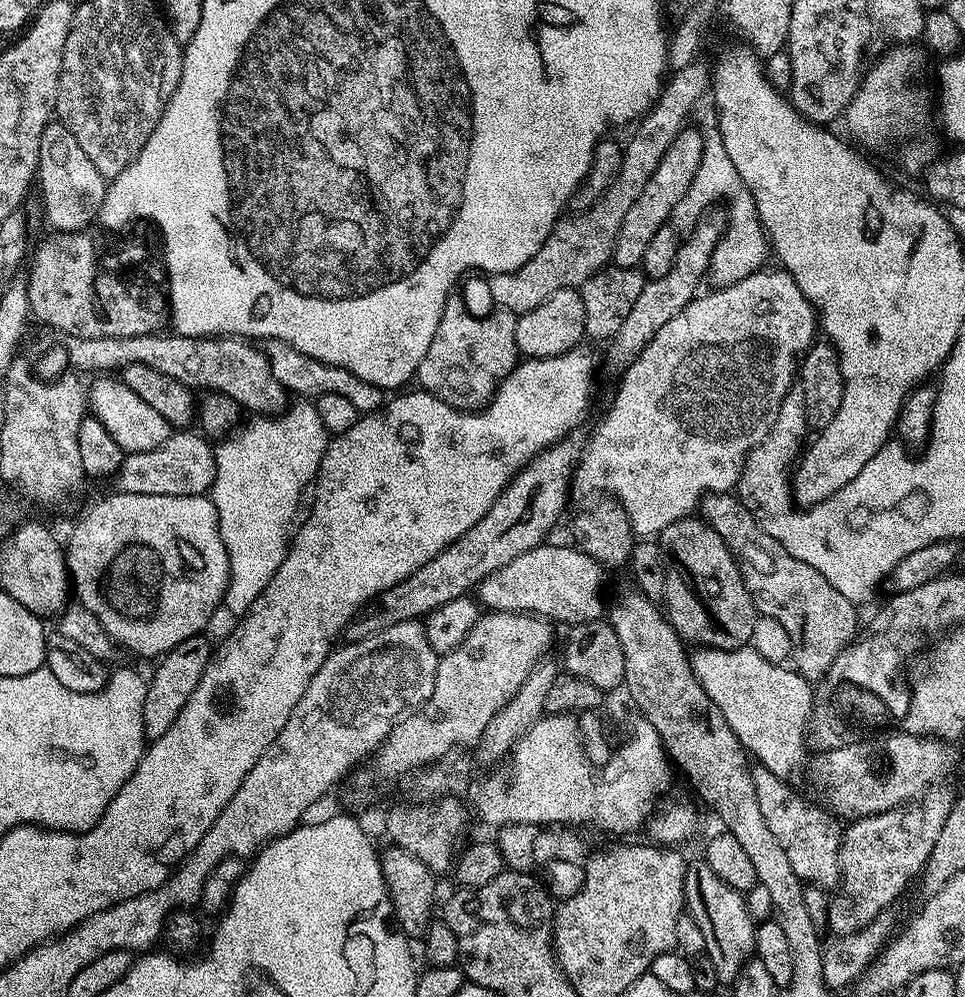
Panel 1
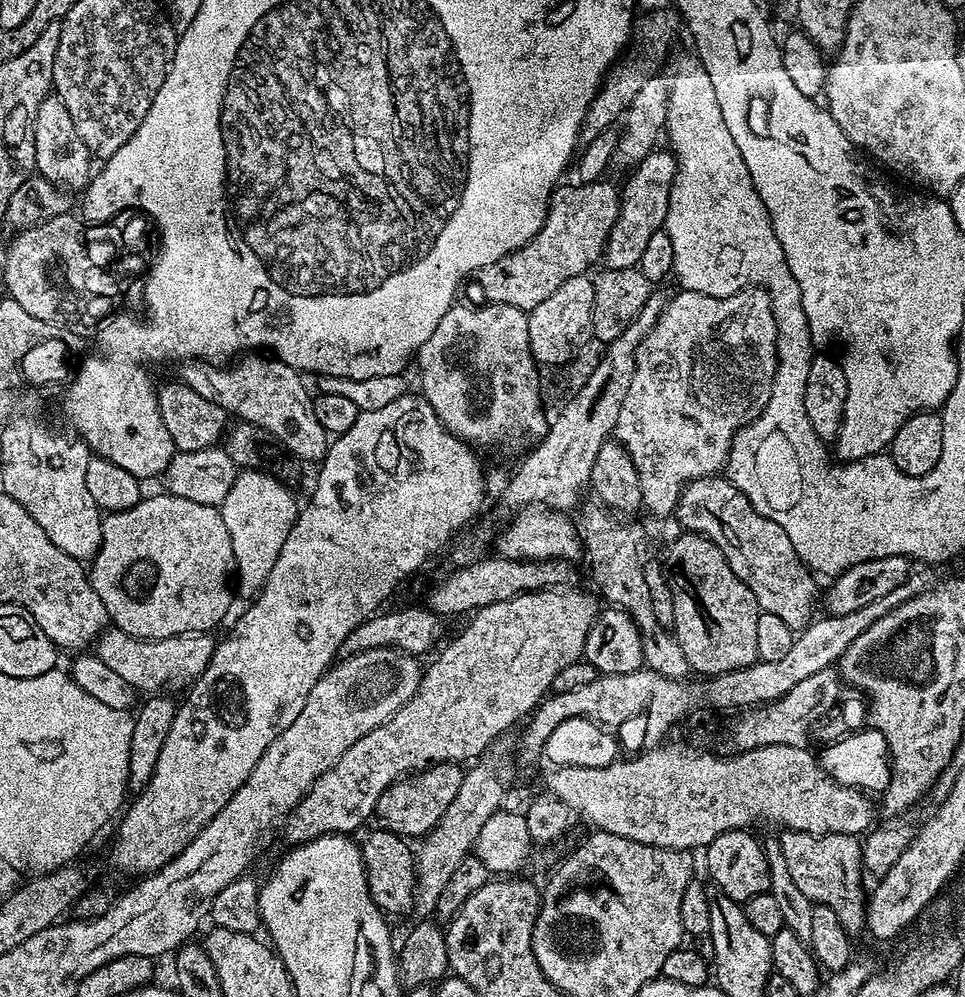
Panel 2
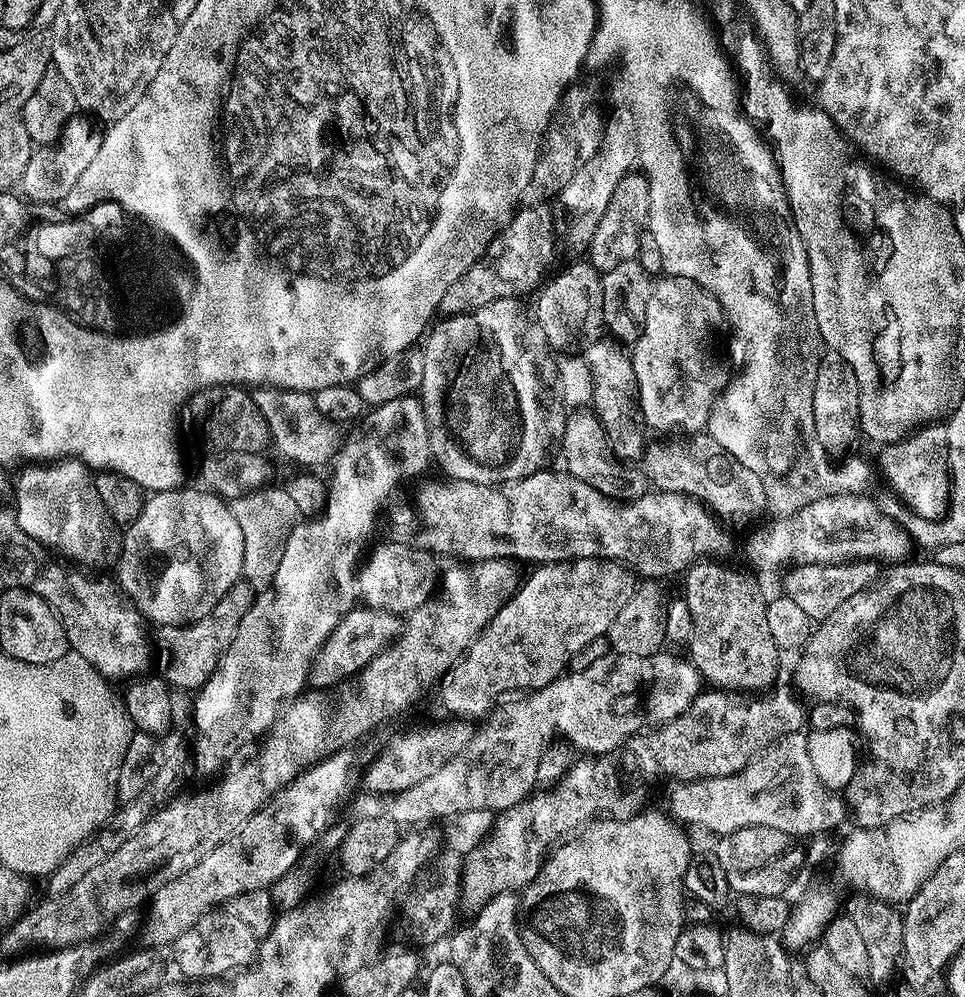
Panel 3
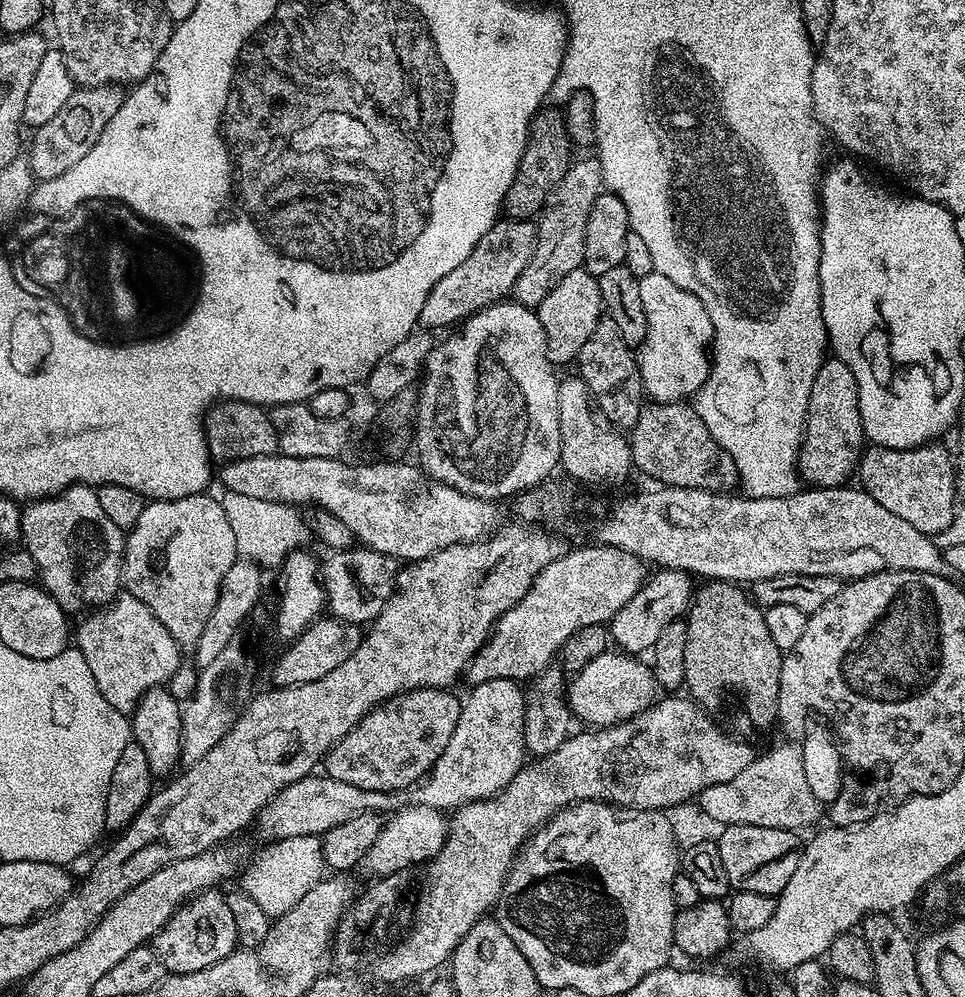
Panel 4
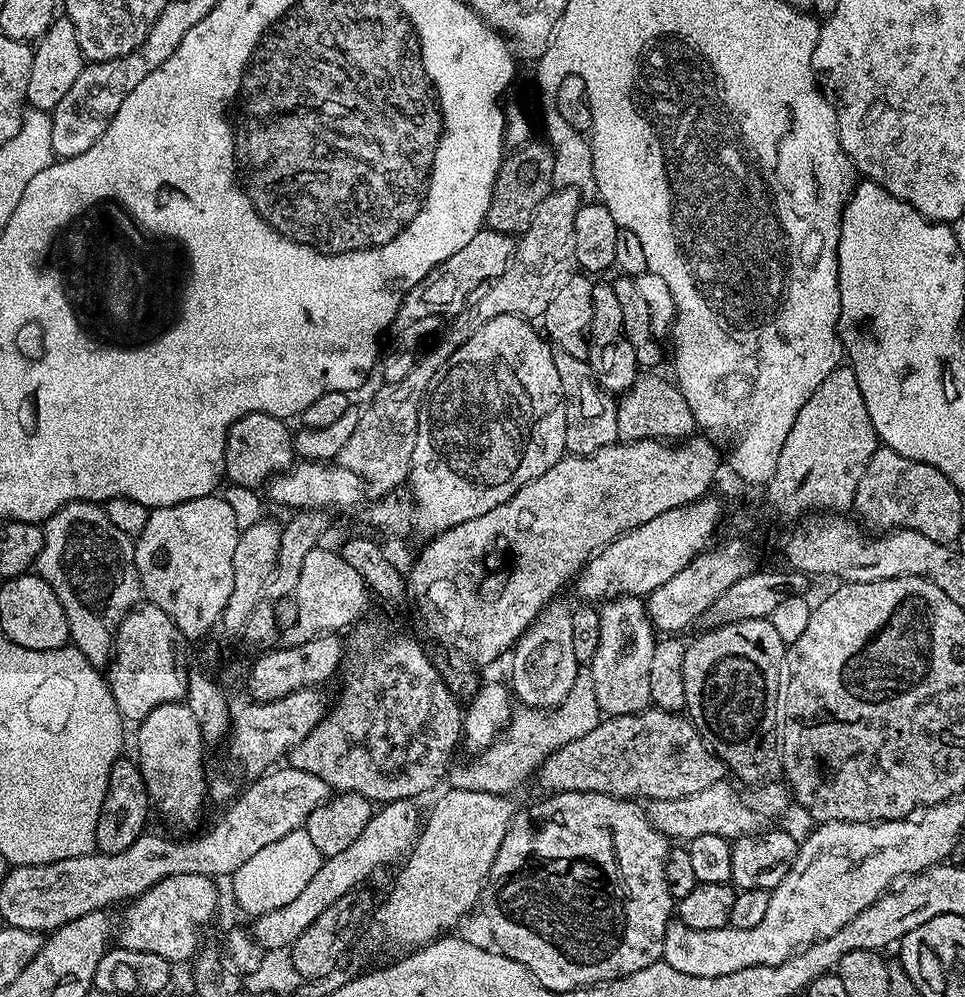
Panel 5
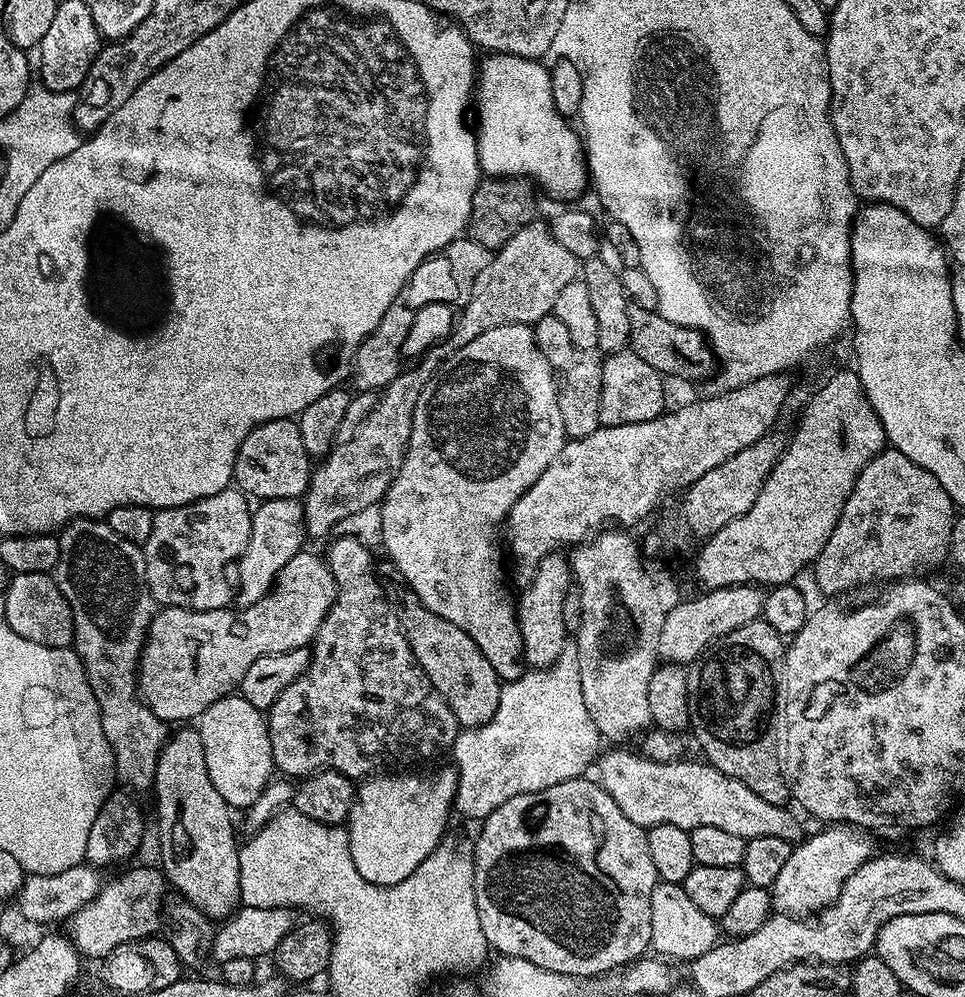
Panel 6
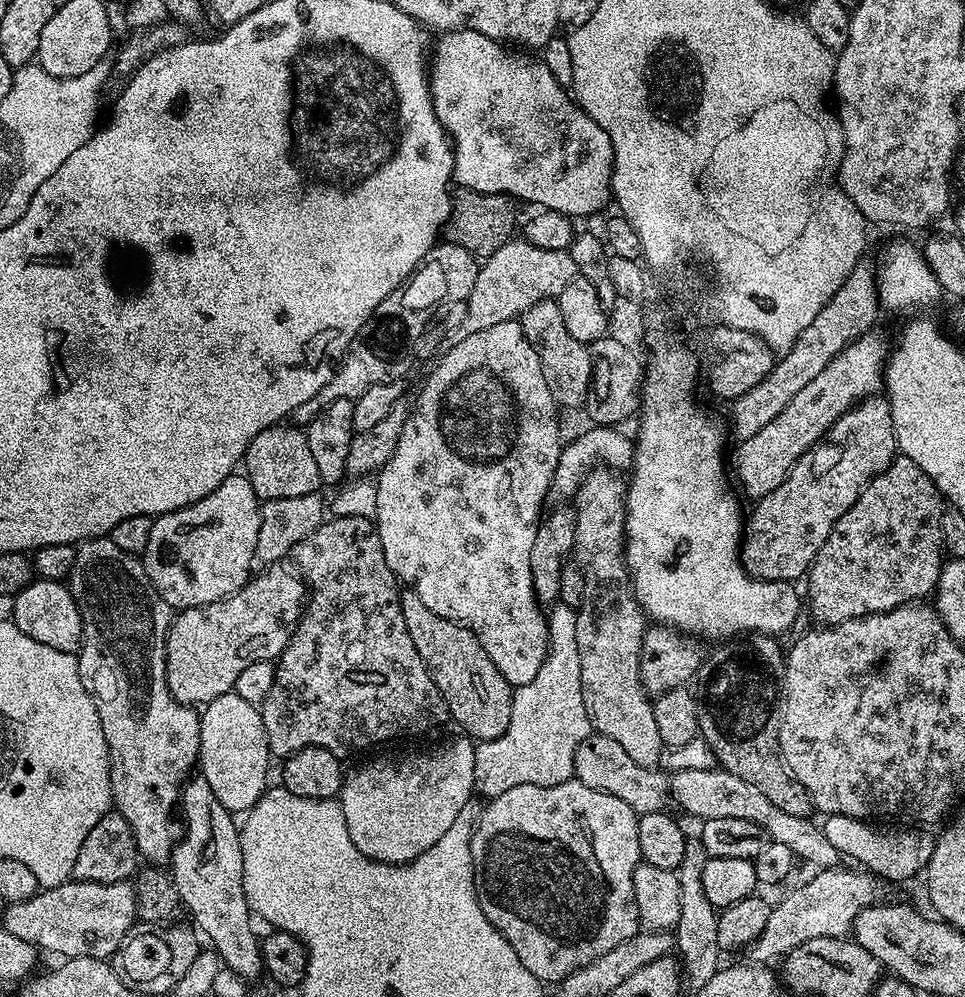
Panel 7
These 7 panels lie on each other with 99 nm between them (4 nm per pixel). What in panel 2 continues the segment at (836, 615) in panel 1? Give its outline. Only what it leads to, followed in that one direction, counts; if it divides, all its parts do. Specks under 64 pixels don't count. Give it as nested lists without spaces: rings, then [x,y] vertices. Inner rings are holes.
[[[717,474],[690,481],[676,503],[674,520],[681,524],[681,529],[710,538],[722,550],[730,570],[750,586],[763,611],[778,614],[794,630],[803,630],[813,622],[812,607],[818,604],[817,577],[794,550],[786,530],[758,514],[731,480]]]

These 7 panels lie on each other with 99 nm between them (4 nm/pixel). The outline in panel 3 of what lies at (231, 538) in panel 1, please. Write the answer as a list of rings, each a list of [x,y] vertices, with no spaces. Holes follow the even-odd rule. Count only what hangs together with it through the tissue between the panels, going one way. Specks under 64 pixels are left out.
[[[269,486],[256,492],[246,492],[230,504],[234,522],[242,532],[242,573],[243,579],[260,590],[271,584],[274,570],[282,558],[282,550],[293,524],[297,523],[298,513],[294,501],[284,493],[283,487]]]

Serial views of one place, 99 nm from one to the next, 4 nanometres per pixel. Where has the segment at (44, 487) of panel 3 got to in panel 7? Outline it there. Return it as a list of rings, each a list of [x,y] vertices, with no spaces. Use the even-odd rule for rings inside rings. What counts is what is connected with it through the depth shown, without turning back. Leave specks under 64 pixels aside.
[[[95,536],[93,540],[82,540],[75,551],[76,557],[72,568],[68,571],[66,583],[78,606],[78,614],[82,614],[82,626],[84,627],[84,642],[80,645],[76,665],[78,666],[78,674],[82,678],[82,686],[86,686],[86,690],[91,694],[94,706],[98,710],[98,722],[102,722],[102,734],[106,738],[108,761],[110,762],[112,803],[115,811],[120,812],[122,818],[126,818],[126,822],[130,822],[130,830],[134,834],[137,853],[143,859],[145,856],[148,859],[145,861],[149,865],[164,866],[171,861],[172,852],[176,849],[176,843],[180,841],[182,835],[182,824],[177,816],[181,791],[186,781],[193,775],[200,759],[200,712],[195,707],[179,704],[170,694],[166,682],[166,638],[172,625],[174,609],[160,597],[158,590],[150,582],[143,563],[137,557],[126,554],[126,550],[118,550],[118,546],[114,546],[114,542],[108,536]]]

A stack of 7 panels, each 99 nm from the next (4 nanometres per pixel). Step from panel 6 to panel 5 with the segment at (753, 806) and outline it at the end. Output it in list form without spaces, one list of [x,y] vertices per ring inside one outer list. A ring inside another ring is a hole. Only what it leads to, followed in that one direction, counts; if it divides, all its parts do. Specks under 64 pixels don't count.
[[[728,782],[706,786],[704,790],[698,790],[696,794],[682,798],[651,801],[647,805],[646,811],[648,819],[663,836],[669,838],[677,836],[680,839],[677,841],[680,842],[698,838],[698,834],[718,834],[735,838],[761,831],[762,828],[759,814],[728,785]]]

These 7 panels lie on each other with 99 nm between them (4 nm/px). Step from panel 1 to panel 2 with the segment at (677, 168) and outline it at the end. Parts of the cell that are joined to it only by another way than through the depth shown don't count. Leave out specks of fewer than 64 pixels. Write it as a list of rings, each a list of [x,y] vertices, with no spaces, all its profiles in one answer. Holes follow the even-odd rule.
[[[654,150],[631,169],[632,177],[622,184],[620,209],[604,247],[603,263],[610,268],[637,267],[656,231],[663,229],[672,183],[676,177],[676,157],[671,151]]]

